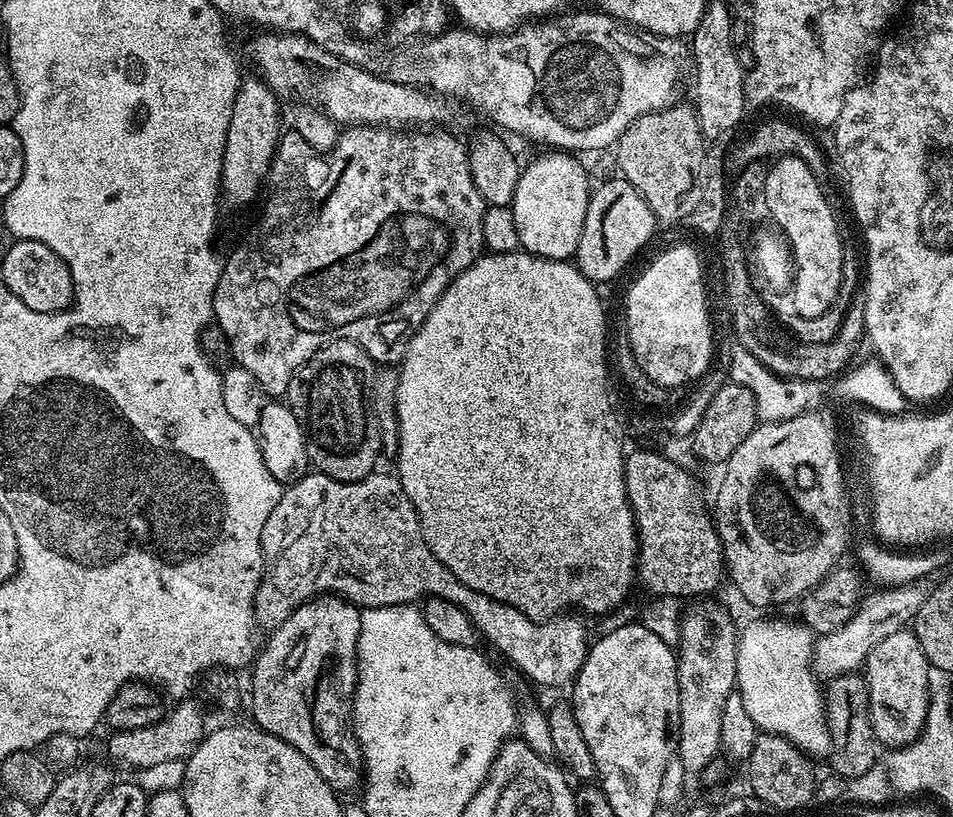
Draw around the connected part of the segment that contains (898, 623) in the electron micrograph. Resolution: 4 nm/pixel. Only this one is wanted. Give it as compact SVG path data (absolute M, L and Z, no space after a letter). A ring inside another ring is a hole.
M924 582L903 584L900 587L885 587L873 594L865 595L855 614L838 630L825 636L815 637L815 648L812 656L812 667L817 677L825 681L832 680L847 672L860 672L865 667L867 656L878 642L907 629L915 621L918 610L922 610L922 602L926 602L930 588Z

